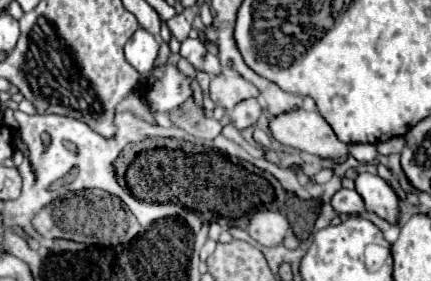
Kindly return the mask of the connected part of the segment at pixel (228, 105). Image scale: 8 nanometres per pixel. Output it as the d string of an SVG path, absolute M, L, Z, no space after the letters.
M221 73L211 79L209 95L215 101L215 105L223 109L233 109L239 101L247 97L257 97L259 93L257 93L257 87L249 85L249 81L245 81L243 77Z

